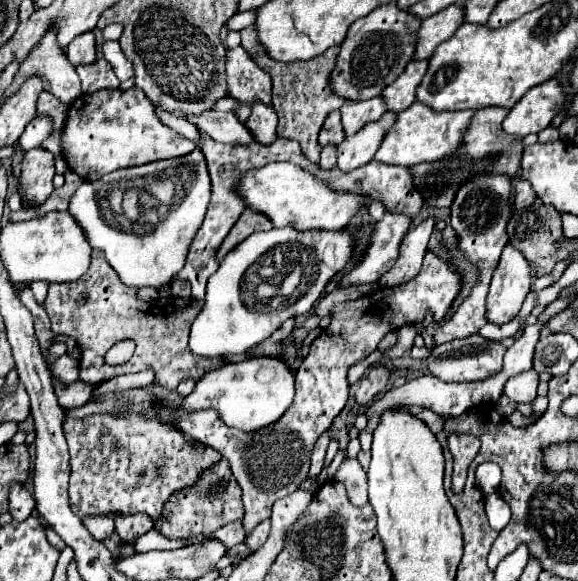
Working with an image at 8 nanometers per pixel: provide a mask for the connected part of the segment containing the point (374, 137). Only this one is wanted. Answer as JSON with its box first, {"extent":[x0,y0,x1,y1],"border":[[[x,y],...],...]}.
{"extent":[339,111,397,171],"border":[[[385,111],[385,115],[369,125],[365,129],[357,131],[355,135],[349,135],[341,145],[339,145],[339,167],[341,171],[353,171],[355,167],[361,167],[369,163],[381,145],[381,139],[385,137],[385,131],[393,127],[397,121],[395,111]]]}

